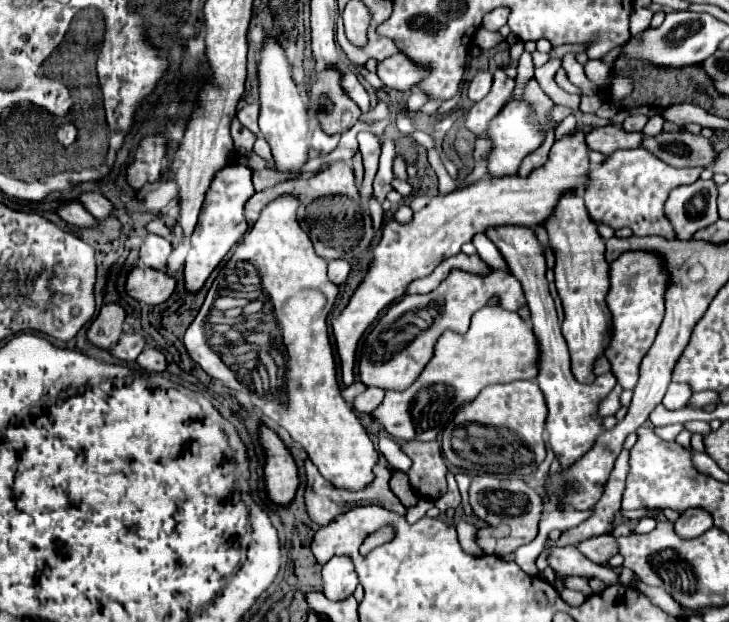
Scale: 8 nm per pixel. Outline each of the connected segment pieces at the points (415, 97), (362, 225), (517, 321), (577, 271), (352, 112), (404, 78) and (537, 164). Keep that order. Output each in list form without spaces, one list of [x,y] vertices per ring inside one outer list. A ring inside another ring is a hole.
[[[412,92],[409,99],[405,103],[405,107],[408,111],[416,111],[419,110],[428,100],[428,96],[423,94],[423,92]]]
[[[333,162],[325,172],[317,174],[311,180],[281,182],[263,192],[255,192],[249,198],[249,202],[245,204],[245,210],[261,214],[261,210],[269,202],[273,202],[285,194],[291,194],[301,202],[297,208],[297,222],[301,224],[303,230],[307,230],[317,256],[321,256],[327,262],[329,260],[347,260],[351,264],[353,260],[359,260],[367,266],[367,262],[371,258],[369,246],[371,246],[375,232],[373,232],[371,216],[367,214],[367,210],[361,204],[361,196],[353,182],[353,168],[349,164]]]
[[[485,306],[473,314],[465,334],[445,330],[433,348],[433,358],[425,364],[419,378],[401,394],[385,394],[383,402],[371,412],[393,438],[435,440],[437,432],[451,420],[453,412],[473,400],[489,384],[531,380],[537,376],[537,340],[531,326],[517,312]]]
[[[573,190],[573,192],[567,192],[565,196],[561,196],[561,198],[559,198],[559,202],[557,202],[557,206],[553,208],[551,216],[547,218],[547,222],[543,222],[543,228],[545,228],[547,236],[549,236],[549,244],[551,244],[551,248],[553,248],[553,252],[555,252],[555,268],[553,268],[553,272],[555,272],[555,286],[557,286],[557,292],[559,292],[559,296],[561,296],[561,300],[563,300],[563,308],[565,308],[565,322],[563,322],[561,330],[563,330],[563,336],[565,336],[565,340],[567,340],[567,346],[569,346],[569,354],[571,354],[571,372],[573,372],[573,376],[575,376],[575,380],[577,380],[577,382],[581,382],[581,384],[591,384],[591,382],[595,380],[595,376],[593,376],[593,372],[591,372],[591,368],[593,368],[593,360],[595,360],[595,358],[597,358],[599,354],[603,354],[603,346],[605,346],[605,340],[609,340],[609,310],[605,308],[605,292],[609,290],[609,274],[607,274],[607,272],[609,272],[609,264],[605,262],[605,256],[603,256],[603,252],[605,252],[605,240],[603,240],[603,238],[599,236],[599,232],[597,232],[597,226],[595,226],[595,222],[591,220],[591,216],[589,216],[589,212],[587,212],[587,206],[585,206],[583,198],[581,198],[581,196],[577,196],[577,192],[575,192],[575,190]],[[585,358],[589,360],[589,364],[587,364],[587,366],[579,366],[579,364],[577,364],[577,360],[585,360]]]
[[[323,68],[311,86],[309,104],[319,116],[321,130],[329,136],[347,132],[361,116],[359,106],[349,100],[349,94],[341,86],[341,72]]]
[[[393,54],[377,64],[377,76],[387,88],[411,90],[427,74],[427,70],[417,68],[407,56]]]
[[[555,128],[545,134],[545,140],[543,140],[543,144],[541,144],[537,150],[533,150],[531,154],[525,156],[525,160],[523,160],[523,164],[521,164],[519,172],[517,172],[517,176],[527,178],[533,170],[541,168],[541,166],[545,164],[545,160],[549,158],[549,150],[551,150],[553,144],[555,144]]]

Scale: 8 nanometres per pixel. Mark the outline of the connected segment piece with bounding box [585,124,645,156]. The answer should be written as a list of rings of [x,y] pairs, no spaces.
[[[603,126],[603,128],[593,128],[587,132],[585,142],[591,150],[597,150],[605,156],[615,152],[617,148],[637,148],[645,136],[643,134],[629,134],[621,126]]]

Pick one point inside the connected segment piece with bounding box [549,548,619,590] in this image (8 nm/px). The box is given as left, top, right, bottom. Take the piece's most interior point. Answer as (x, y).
(565, 561)

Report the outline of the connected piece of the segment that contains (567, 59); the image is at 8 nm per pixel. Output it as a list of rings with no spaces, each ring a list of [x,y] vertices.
[[[572,53],[563,57],[561,66],[566,70],[568,79],[581,89],[582,95],[595,93],[594,84],[586,77],[583,66]]]

